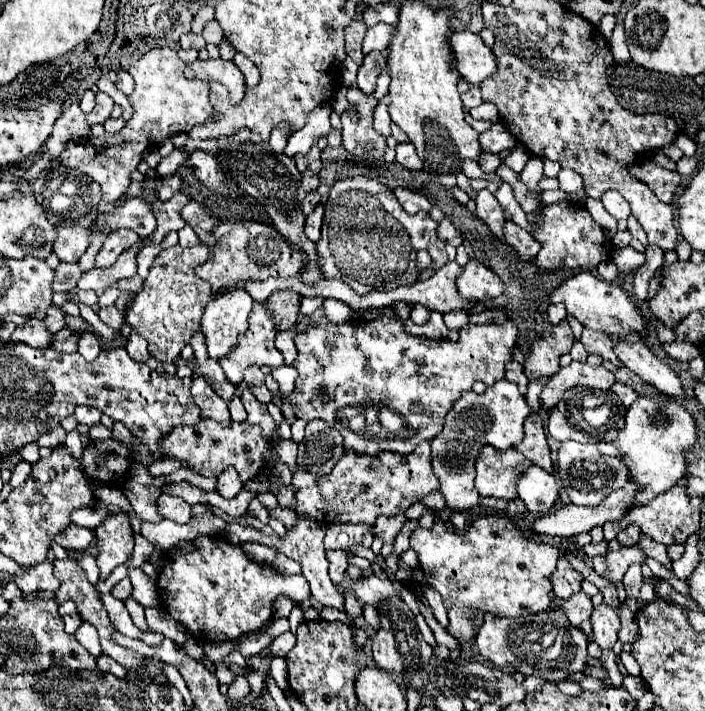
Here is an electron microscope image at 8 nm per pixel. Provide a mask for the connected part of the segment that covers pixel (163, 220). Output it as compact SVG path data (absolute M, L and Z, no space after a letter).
M177 192L173 198L161 202L161 200L155 200L151 204L151 212L157 220L157 228L151 236L147 238L141 238L141 244L143 246L149 246L149 244L159 244L163 240L163 236L171 230L181 230L185 224L181 220L181 208L189 202L189 198L181 192Z

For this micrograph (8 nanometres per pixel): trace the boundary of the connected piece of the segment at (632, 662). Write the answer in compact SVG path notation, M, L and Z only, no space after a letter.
M621 652L619 658L621 658L621 662L625 664L627 674L631 674L631 676L639 676L639 664L637 664L637 660L635 660L629 652Z

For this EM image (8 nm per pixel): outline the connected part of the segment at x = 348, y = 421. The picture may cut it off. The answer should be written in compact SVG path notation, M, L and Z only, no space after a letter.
M323 308L305 318L309 320L305 330L293 336L297 346L293 366L299 372L299 378L289 402L293 404L297 418L303 418L305 422L321 418L331 428L339 430L345 452L353 450L355 454L377 454L383 450L411 454L419 442L431 440L443 430L445 414L463 390L469 390L477 380L493 386L503 378L505 364L511 360L511 348L517 344L517 326L511 324L511 320L505 324L467 324L461 328L459 340L451 342L447 338L433 340L427 336L413 336L393 318L333 324L327 320Z

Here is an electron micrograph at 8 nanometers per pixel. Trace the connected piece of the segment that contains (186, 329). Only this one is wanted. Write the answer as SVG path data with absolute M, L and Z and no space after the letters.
M177 244L161 250L151 264L141 292L127 306L125 322L149 342L149 354L163 364L175 364L183 346L201 328L201 316L211 300L211 288L195 276L195 266L205 264L205 260L209 260L209 246L205 244L193 248L181 248Z

